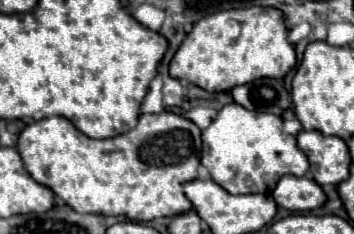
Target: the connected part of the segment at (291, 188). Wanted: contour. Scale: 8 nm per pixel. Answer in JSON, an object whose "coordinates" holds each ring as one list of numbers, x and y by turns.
{"coordinates":[[283,176,273,190,273,198,277,206,293,210,293,212,307,212,313,208,323,206,327,200,323,188,305,176]]}

